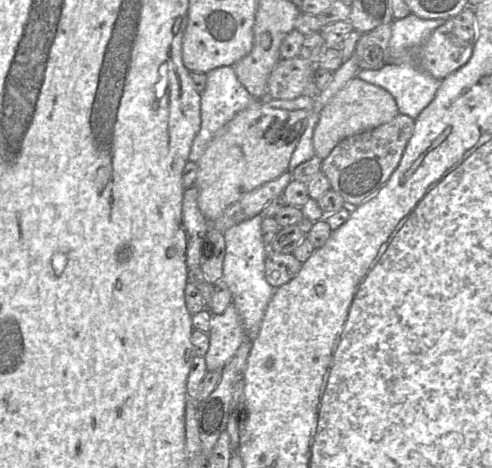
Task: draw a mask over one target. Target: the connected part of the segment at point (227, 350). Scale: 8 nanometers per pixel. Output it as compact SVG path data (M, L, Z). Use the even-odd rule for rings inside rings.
M232 302L224 312L211 316L207 334L209 348L204 356L207 371L222 371L245 338L240 315Z

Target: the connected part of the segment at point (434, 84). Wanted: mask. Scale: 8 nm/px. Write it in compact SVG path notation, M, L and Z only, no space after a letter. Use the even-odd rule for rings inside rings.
M409 14L391 23L392 33L387 47L387 64L380 70L359 70L356 77L385 89L394 98L400 114L415 120L434 99L441 81L422 71L417 63L417 52L432 32L447 19L423 19Z

